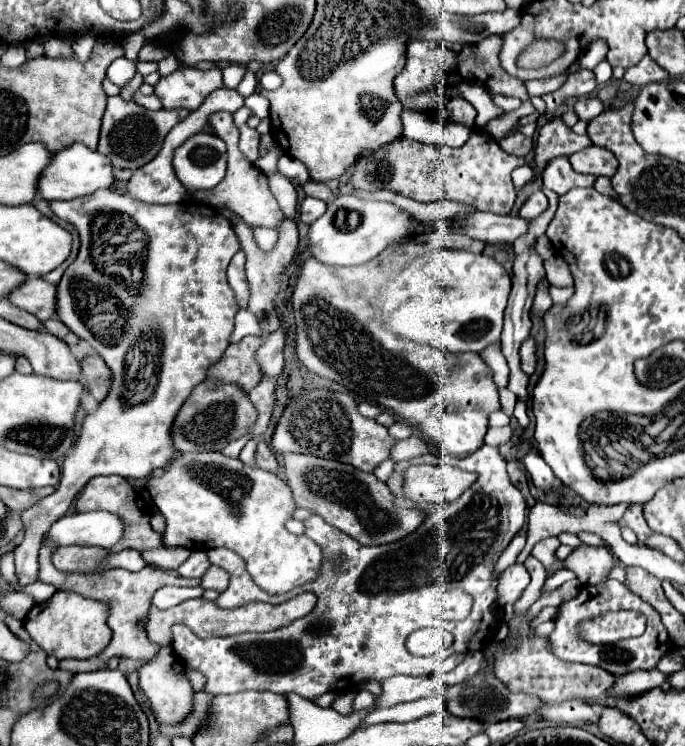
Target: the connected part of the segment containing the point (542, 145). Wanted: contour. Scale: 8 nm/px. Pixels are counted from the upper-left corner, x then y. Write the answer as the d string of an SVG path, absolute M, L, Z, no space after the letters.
M558 118L546 122L540 130L538 130L538 138L534 144L534 162L532 162L532 180L542 178L544 168L550 164L550 160L560 158L560 156L572 156L574 152L580 152L584 148L588 148L592 142L588 140L588 136L578 136L572 132L572 128L568 128L564 122L560 122Z

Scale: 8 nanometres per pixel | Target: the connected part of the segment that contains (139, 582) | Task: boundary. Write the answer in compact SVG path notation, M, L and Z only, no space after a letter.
M40 548L38 562L38 580L52 584L58 590L70 590L76 594L82 594L86 598L98 598L98 600L108 600L110 604L110 616L108 616L108 626L112 630L112 640L110 644L104 648L104 652L100 652L94 658L88 658L86 662L80 660L62 660L60 662L60 670L68 670L72 674L76 672L92 672L92 670L104 670L108 666L108 660L112 656L126 656L126 658L134 658L134 660L142 660L142 662L150 662L152 658L159 652L159 646L152 644L144 632L144 620L148 614L148 608L152 604L152 596L158 588L162 586L198 586L200 578L182 578L176 572L166 572L154 566L146 566L140 572L130 572L124 568L116 568L116 570L106 570L104 574L96 574L96 576L70 576L64 574L60 570L56 570L52 566L50 554L54 548Z

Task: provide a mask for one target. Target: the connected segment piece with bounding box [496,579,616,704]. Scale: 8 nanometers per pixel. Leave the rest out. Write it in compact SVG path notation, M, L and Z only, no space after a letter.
M578 579L565 582L553 592L542 594L527 611L524 616L514 616L508 623L509 633L505 641L511 640L510 636L518 636L518 650L510 656L500 656L496 662L496 676L502 680L512 692L528 692L538 696L542 702L556 704L564 700L588 700L592 704L604 704L608 698L608 690L614 686L616 676L606 672L600 666L590 666L590 664L572 664L572 662L562 662L548 652L548 636L538 636L534 629L531 629L531 621L545 607L558 607L564 600L574 597L581 583Z

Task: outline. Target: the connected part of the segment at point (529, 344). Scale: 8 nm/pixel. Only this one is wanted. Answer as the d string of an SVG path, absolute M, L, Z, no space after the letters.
M528 338L522 348L520 348L520 368L524 374L534 374L534 368L536 368L536 346L534 346L534 340Z

